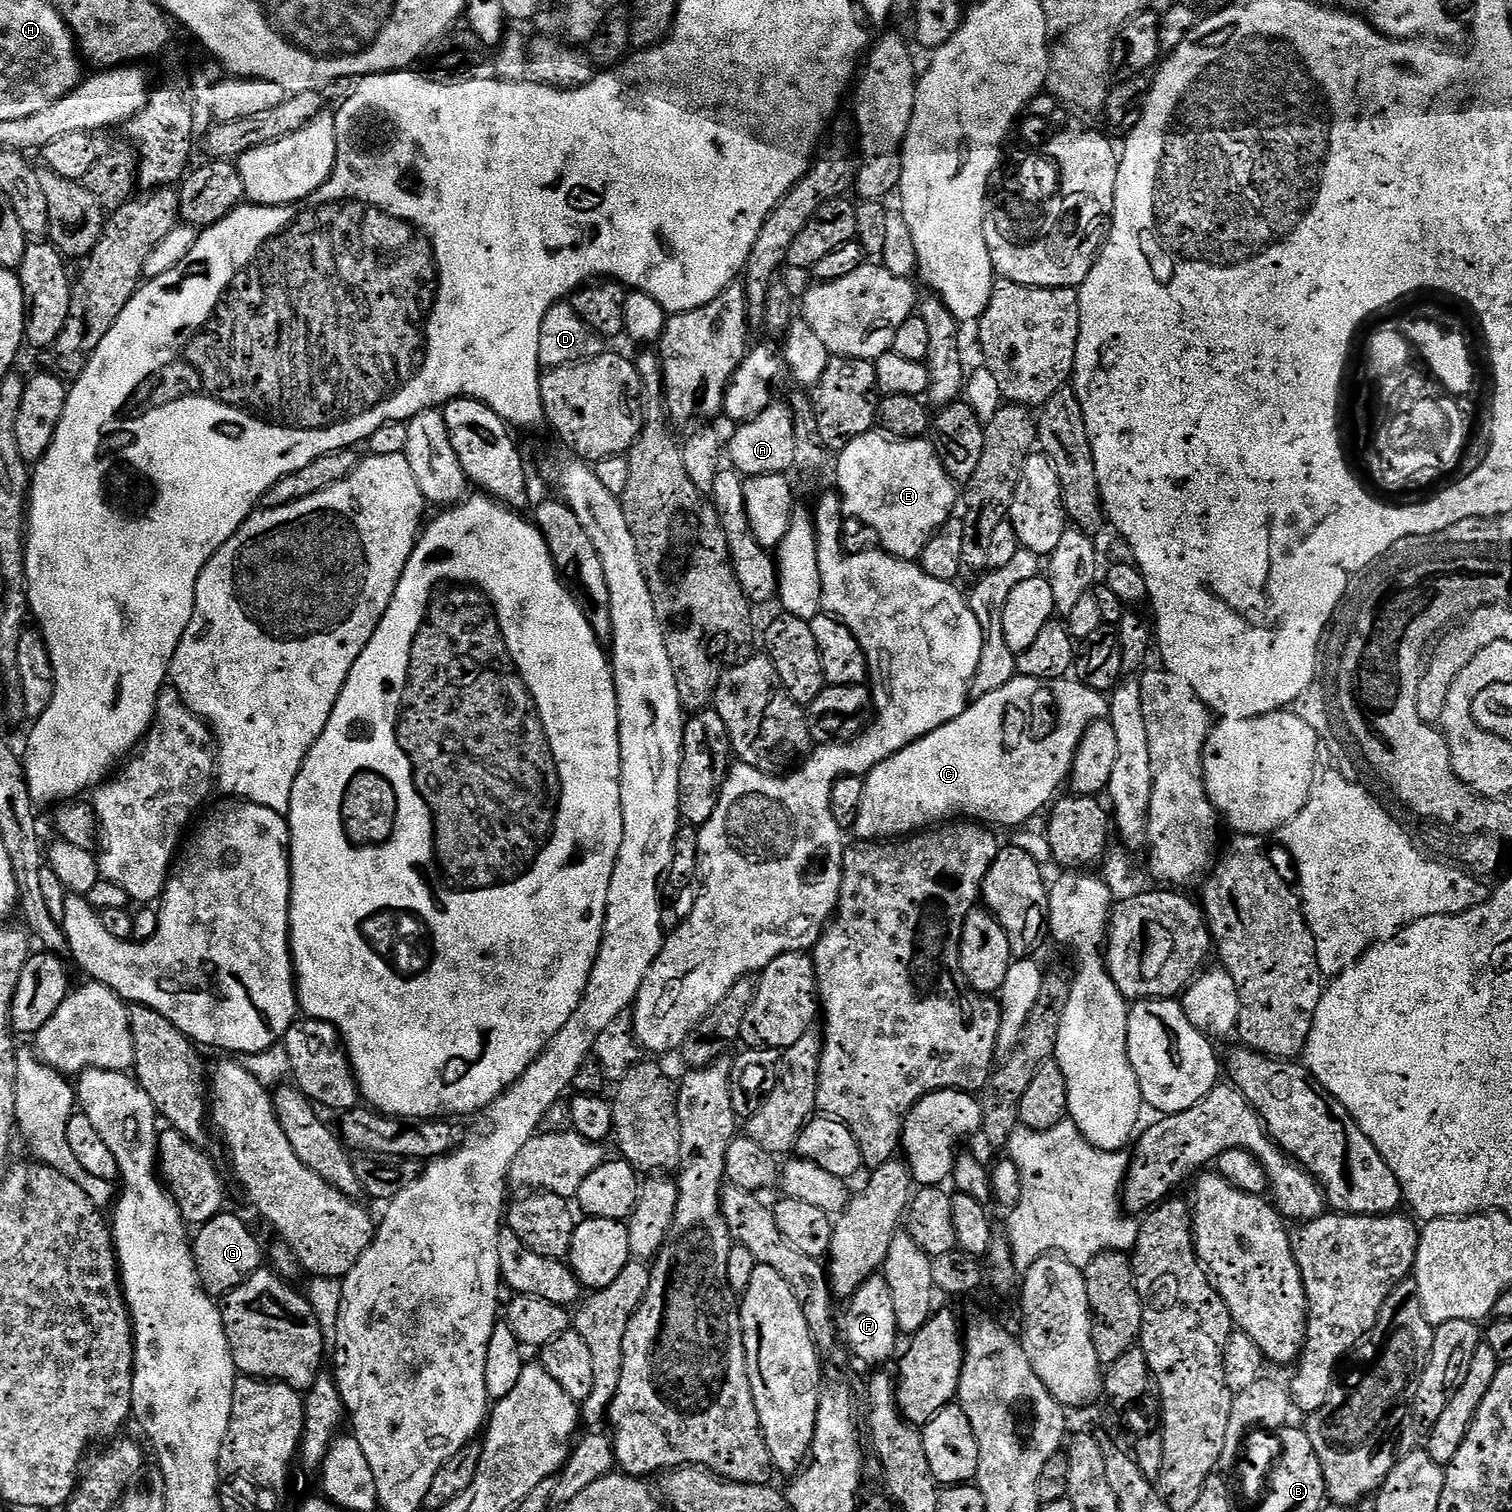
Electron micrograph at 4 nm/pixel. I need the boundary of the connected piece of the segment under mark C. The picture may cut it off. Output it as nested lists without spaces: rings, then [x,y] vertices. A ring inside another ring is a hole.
[[[1017,674],[1010,682],[1006,682],[998,690],[994,690],[985,696],[977,696],[969,703],[968,709],[954,722],[946,722],[938,730],[926,734],[921,740],[912,743],[906,750],[891,756],[882,761],[865,777],[863,798],[859,806],[859,815],[853,826],[853,833],[857,839],[861,840],[892,840],[901,836],[909,835],[921,831],[941,822],[952,822],[957,818],[967,818],[972,822],[983,822],[988,826],[997,826],[996,824],[1005,824],[1012,828],[1015,824],[1024,824],[1031,816],[1036,816],[1040,811],[1047,809],[1049,805],[1057,799],[1060,787],[1065,787],[1072,771],[1072,763],[1076,757],[1080,743],[1086,734],[1088,727],[1098,718],[1096,712],[1096,700],[1098,693],[1090,686],[1081,684],[1076,678],[1065,678],[1063,680],[1039,680]]]

